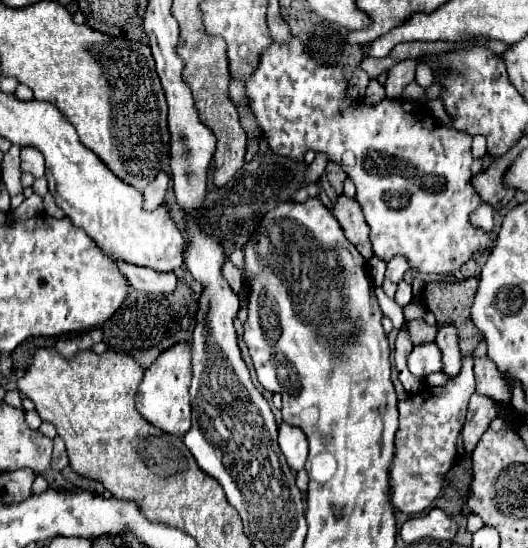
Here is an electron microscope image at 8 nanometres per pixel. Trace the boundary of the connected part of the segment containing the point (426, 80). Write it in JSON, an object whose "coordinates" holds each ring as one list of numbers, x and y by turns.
{"coordinates":[[418,62,418,68,416,68,416,84,420,84,422,88,430,86,436,82,436,72,426,64,426,62]]}

